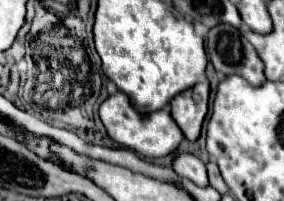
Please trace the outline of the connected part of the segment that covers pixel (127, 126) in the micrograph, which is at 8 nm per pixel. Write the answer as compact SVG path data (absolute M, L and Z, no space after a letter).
M117 91L115 95L107 97L101 107L99 107L99 117L109 133L109 137L113 141L117 141L119 145L143 155L143 157L167 157L169 153L177 151L179 143L183 141L183 133L179 129L179 125L173 121L169 105L161 111L155 111L151 115L139 115L133 105L129 103L129 97L121 91Z

